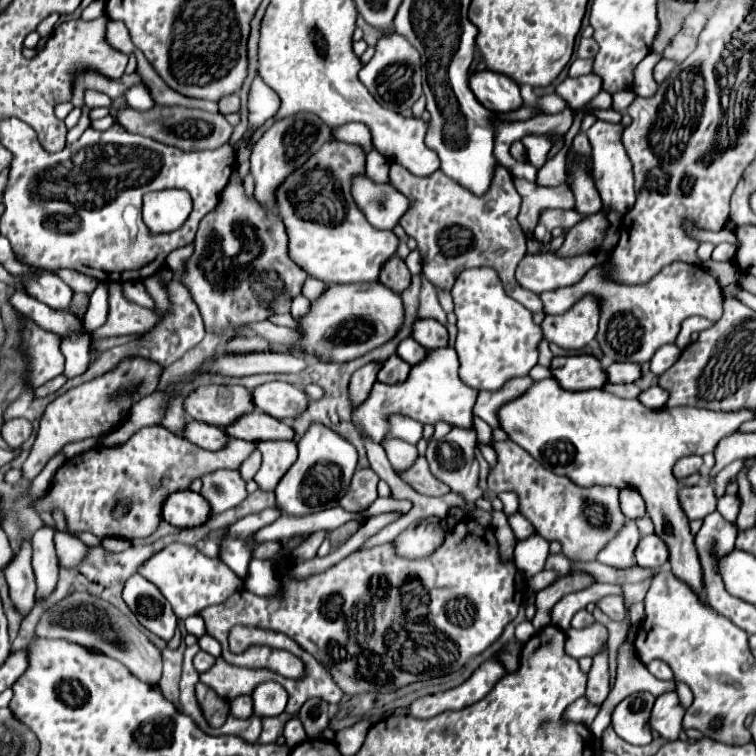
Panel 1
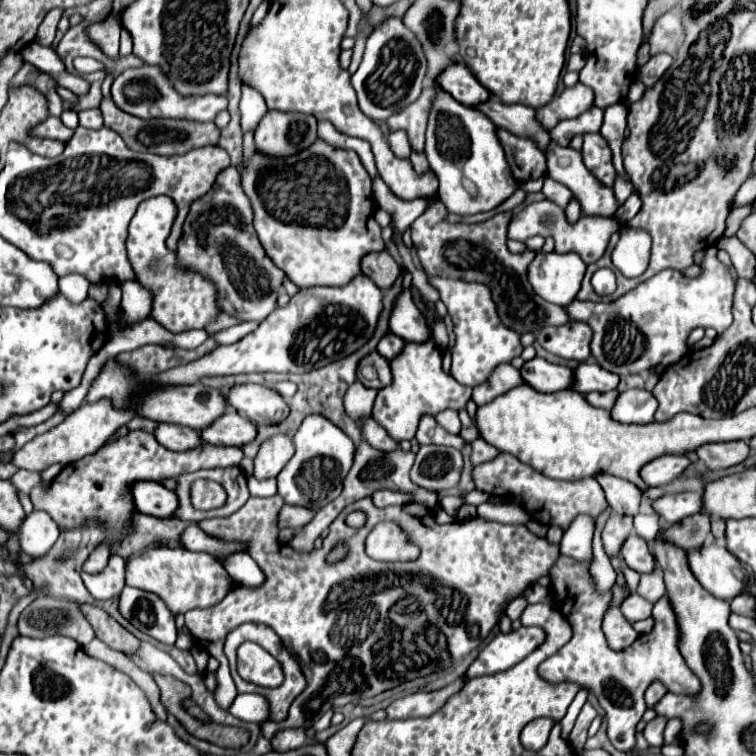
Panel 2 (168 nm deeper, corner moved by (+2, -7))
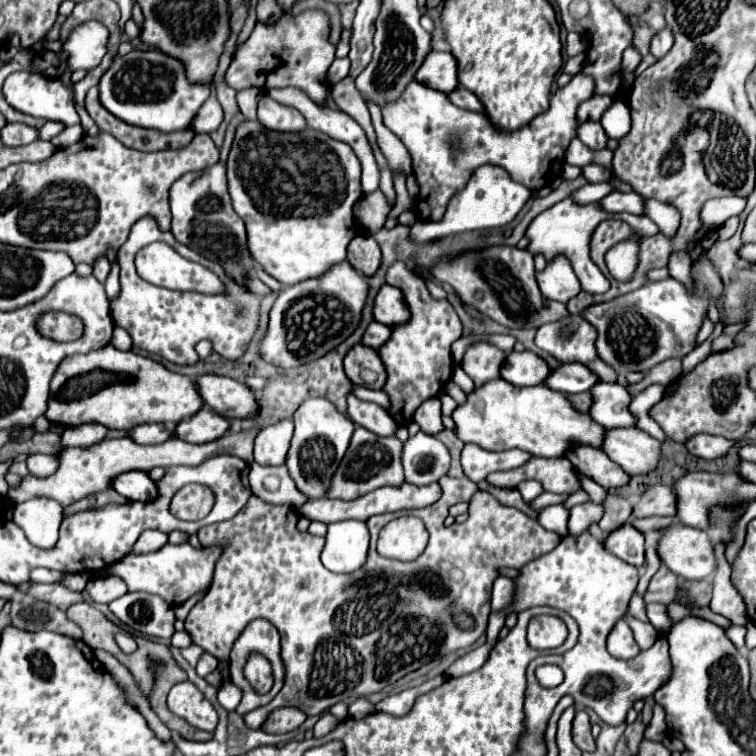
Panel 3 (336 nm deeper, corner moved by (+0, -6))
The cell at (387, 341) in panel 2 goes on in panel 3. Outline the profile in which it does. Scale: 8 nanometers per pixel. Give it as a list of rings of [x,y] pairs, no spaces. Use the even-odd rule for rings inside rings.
[[[372,321],[368,327],[366,327],[366,333],[362,335],[362,343],[372,347],[372,349],[378,349],[386,337],[390,337],[390,327],[388,325],[382,325],[378,321]]]

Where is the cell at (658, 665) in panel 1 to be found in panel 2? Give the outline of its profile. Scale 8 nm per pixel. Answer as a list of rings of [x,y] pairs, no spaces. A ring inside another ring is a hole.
[[[652,682],[648,686],[648,690],[646,690],[646,704],[648,704],[648,708],[652,708],[652,702],[658,702],[666,692],[668,690],[666,690],[666,686],[662,682]]]

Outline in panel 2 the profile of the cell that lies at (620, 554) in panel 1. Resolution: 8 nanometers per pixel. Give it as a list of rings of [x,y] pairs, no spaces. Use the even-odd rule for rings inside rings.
[[[610,514],[610,518],[606,520],[606,526],[602,530],[604,552],[606,552],[606,556],[610,560],[620,556],[620,546],[624,544],[624,538],[628,538],[632,534],[632,530],[634,530],[634,526],[632,526],[632,518],[630,516]]]

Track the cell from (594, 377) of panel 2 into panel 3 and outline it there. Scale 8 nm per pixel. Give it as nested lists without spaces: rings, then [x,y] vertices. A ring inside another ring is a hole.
[[[566,363],[550,371],[550,379],[544,381],[548,389],[554,389],[558,393],[582,393],[590,391],[592,385],[596,385],[600,379],[590,373],[581,363]]]

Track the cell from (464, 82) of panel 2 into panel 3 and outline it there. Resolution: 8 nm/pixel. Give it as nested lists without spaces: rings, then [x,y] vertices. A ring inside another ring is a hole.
[[[432,51],[426,55],[426,61],[420,65],[414,79],[422,85],[436,89],[436,91],[450,93],[458,87],[456,59],[452,57],[452,53]]]

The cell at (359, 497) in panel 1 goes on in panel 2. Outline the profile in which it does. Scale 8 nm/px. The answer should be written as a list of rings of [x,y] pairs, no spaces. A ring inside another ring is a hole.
[[[280,496],[270,498],[248,498],[248,502],[228,518],[212,518],[200,522],[200,528],[212,536],[222,540],[240,540],[248,542],[248,554],[258,562],[258,566],[266,574],[266,582],[260,588],[244,588],[234,586],[226,598],[212,608],[196,608],[186,612],[186,628],[192,636],[202,644],[210,656],[220,662],[216,672],[218,680],[226,680],[228,660],[222,652],[226,634],[244,622],[266,624],[276,634],[288,634],[292,652],[296,654],[306,678],[308,688],[296,698],[290,706],[288,718],[284,722],[266,722],[262,724],[262,734],[270,740],[276,732],[286,728],[302,728],[308,730],[326,710],[334,706],[344,706],[348,702],[358,702],[362,698],[372,698],[384,690],[390,690],[402,682],[414,680],[418,676],[428,676],[438,670],[452,666],[456,660],[468,656],[480,644],[480,636],[488,636],[492,628],[500,622],[508,602],[522,594],[532,582],[540,576],[548,574],[554,562],[558,560],[558,546],[548,544],[546,538],[538,538],[526,526],[508,526],[498,522],[488,522],[484,518],[472,518],[466,522],[450,522],[436,524],[432,514],[420,504],[404,504],[404,506],[374,506],[370,496],[364,496],[354,506],[348,506],[340,512],[340,516],[332,522],[328,538],[324,538],[324,546],[320,550],[312,550],[310,554],[298,554],[288,544],[278,542],[276,516],[282,508],[284,500]],[[352,510],[364,510],[368,514],[368,522],[364,528],[354,530],[348,528],[344,518]],[[378,522],[396,522],[410,542],[414,542],[422,552],[414,562],[378,562],[372,560],[364,552],[366,536]],[[344,544],[348,548],[346,556],[340,562],[328,562],[328,550],[332,546]]]

